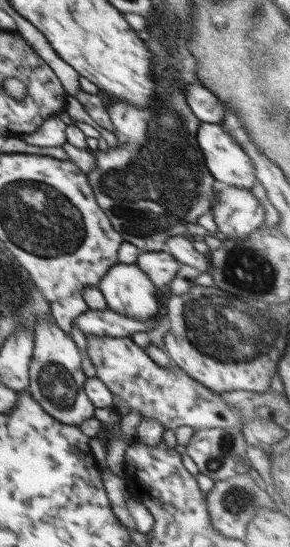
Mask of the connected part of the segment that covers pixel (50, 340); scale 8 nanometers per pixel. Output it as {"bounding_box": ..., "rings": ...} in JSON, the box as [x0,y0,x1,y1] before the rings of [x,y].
{"bounding_box":[28,318,96,427],"rings":[[[37,318],[28,390],[45,413],[70,427],[79,426],[85,419],[94,417],[96,408],[84,390],[87,378],[81,367],[80,354],[69,333],[63,332],[57,323],[53,324],[45,318]]]}

